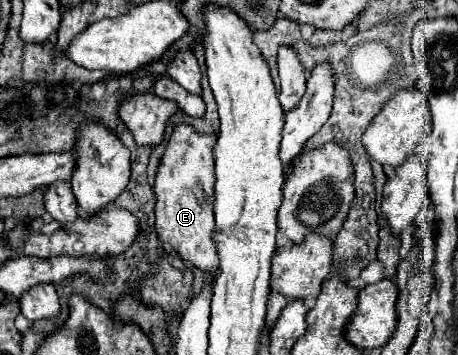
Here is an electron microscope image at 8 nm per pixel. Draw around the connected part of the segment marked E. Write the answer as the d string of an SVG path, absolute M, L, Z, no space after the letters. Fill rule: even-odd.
M188 125L174 129L166 153L162 157L154 193L156 193L156 231L164 251L176 251L188 267L196 267L208 275L218 269L214 249L214 153L216 135L200 135Z

